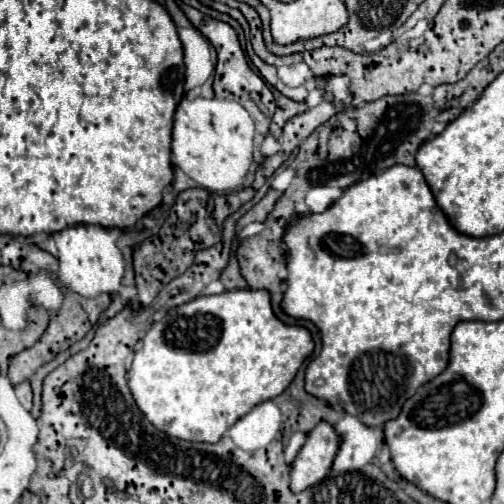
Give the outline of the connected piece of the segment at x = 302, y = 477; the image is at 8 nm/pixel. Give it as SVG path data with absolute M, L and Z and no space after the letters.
M320 422L310 434L302 450L298 452L292 472L290 472L290 488L292 492L302 492L324 480L332 468L336 452L340 448L342 438L334 430L332 424Z

